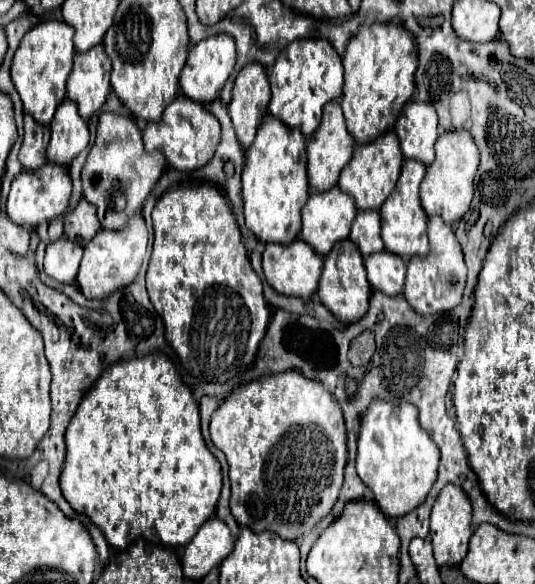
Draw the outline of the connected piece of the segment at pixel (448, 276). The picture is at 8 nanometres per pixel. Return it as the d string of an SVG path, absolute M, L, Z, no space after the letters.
M430 217L428 219L428 239L430 239L428 255L424 255L424 257L414 255L408 261L408 273L406 273L406 283L404 283L404 291L402 291L406 301L414 307L414 311L418 311L422 315L432 315L438 311L450 311L450 309L458 307L458 303L462 301L464 285L466 285L466 265L464 265L462 249L454 235L454 229L450 225L446 225L442 219Z

